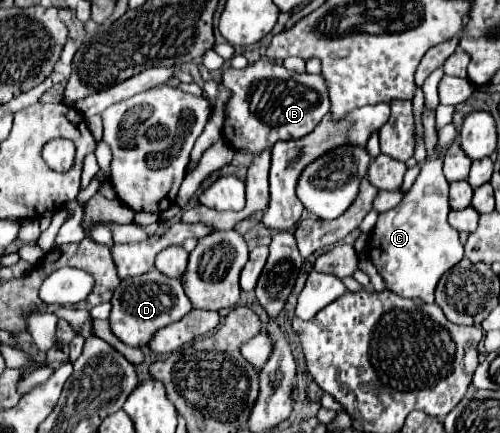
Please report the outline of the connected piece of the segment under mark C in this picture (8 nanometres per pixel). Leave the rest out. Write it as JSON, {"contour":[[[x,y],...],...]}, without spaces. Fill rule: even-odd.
{"contour":[[[453,123],[445,125],[439,131],[439,139],[435,145],[435,159],[427,159],[421,165],[421,173],[417,175],[411,191],[401,199],[401,203],[397,207],[393,207],[387,213],[381,213],[378,216],[377,223],[370,234],[368,255],[379,271],[379,275],[385,281],[385,289],[389,289],[391,293],[399,295],[399,297],[407,297],[407,299],[421,299],[425,303],[433,301],[433,291],[437,281],[441,279],[441,275],[445,271],[449,271],[453,265],[457,265],[463,259],[463,245],[459,241],[459,233],[455,229],[449,227],[447,223],[447,215],[451,211],[449,207],[449,185],[447,179],[443,175],[443,151],[459,137],[459,131],[455,129]]]}

